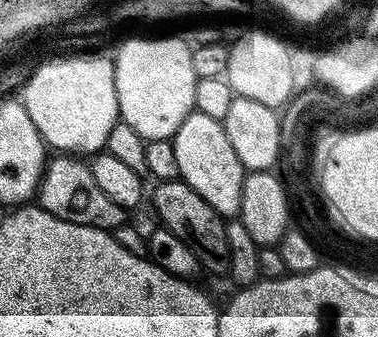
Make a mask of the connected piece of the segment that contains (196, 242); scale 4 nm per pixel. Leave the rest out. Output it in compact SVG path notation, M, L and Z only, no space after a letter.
M180 177L176 179L167 179L156 184L157 188L152 188L151 199L153 195L153 207L157 210L160 226L166 227L195 257L200 261L202 268L206 272L214 271L217 275L224 276L229 269L231 261L231 251L227 249L227 233L225 232L226 220L191 185L187 185Z

